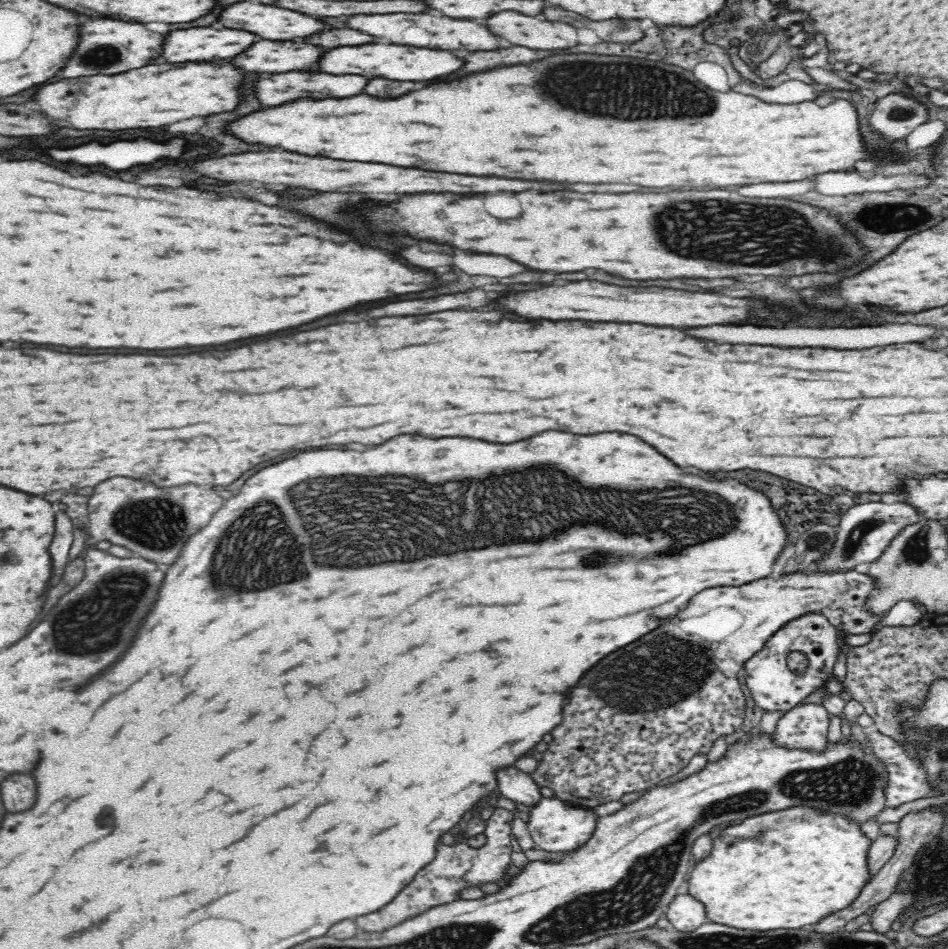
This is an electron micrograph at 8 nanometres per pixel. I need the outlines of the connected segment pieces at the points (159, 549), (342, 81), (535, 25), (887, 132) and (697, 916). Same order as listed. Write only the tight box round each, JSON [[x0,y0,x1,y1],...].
[[84,478,224,564],[252,72,366,106],[484,12,576,48],[870,96,926,142],[664,894,708,932]]

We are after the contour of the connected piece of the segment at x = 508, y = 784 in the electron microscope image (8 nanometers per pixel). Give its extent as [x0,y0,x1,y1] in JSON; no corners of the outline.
[496,766,542,808]

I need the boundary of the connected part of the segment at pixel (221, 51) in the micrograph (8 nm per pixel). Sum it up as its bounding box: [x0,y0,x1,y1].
[154,28,258,64]

